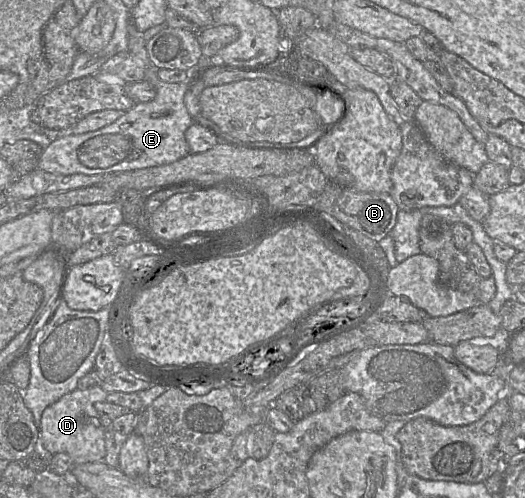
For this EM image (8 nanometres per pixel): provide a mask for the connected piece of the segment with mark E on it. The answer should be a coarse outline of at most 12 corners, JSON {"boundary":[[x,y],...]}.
{"boundary":[[143,32],[128,51],[156,89],[115,122],[63,132],[38,169],[106,174],[190,153],[188,81],[162,81]]}

